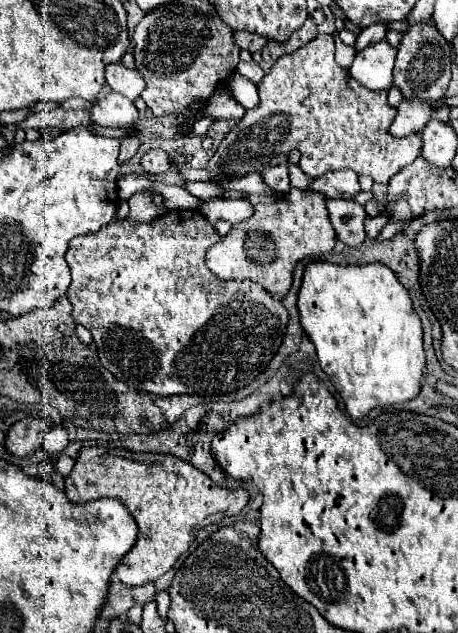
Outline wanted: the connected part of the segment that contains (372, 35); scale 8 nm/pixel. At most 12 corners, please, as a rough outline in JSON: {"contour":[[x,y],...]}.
{"contour":[[387,23],[365,27],[355,43],[355,51],[385,39]]}

